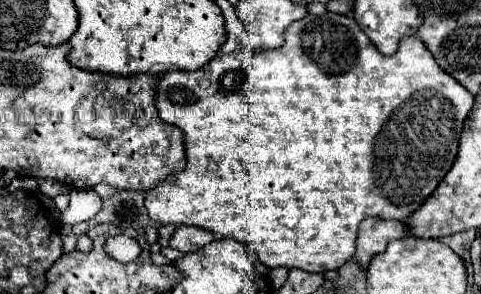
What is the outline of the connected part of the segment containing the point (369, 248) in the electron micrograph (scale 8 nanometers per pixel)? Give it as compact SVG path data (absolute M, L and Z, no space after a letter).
M377 217L363 219L357 235L357 251L355 251L357 263L365 269L371 257L385 251L385 245L391 239L401 239L405 235L411 235L411 231L409 231L409 225L403 221L377 219Z

